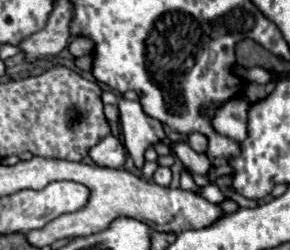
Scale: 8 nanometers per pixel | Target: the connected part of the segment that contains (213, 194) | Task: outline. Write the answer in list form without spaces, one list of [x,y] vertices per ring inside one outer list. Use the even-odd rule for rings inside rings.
[[[216,183],[202,185],[202,187],[200,187],[200,191],[198,191],[198,195],[202,195],[204,199],[208,199],[210,203],[222,203],[222,201],[226,201],[226,199],[228,199],[228,197],[220,191],[220,187],[218,187]]]

